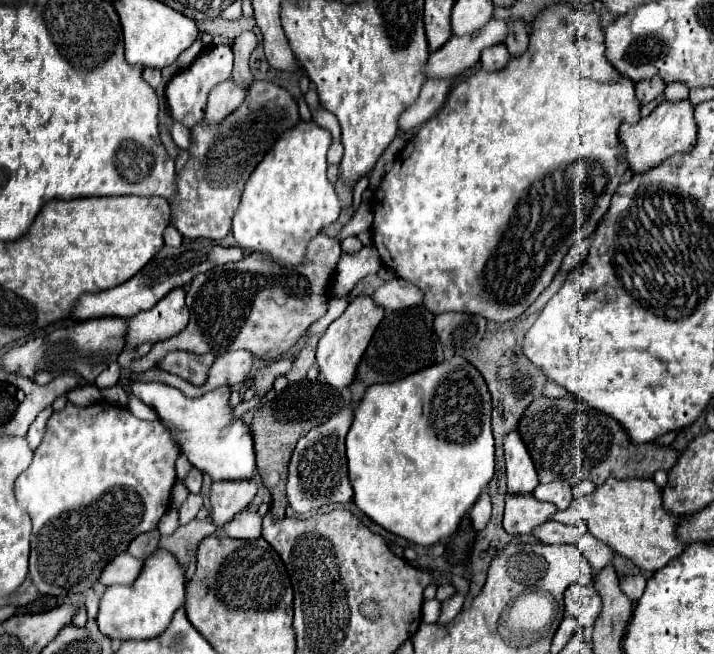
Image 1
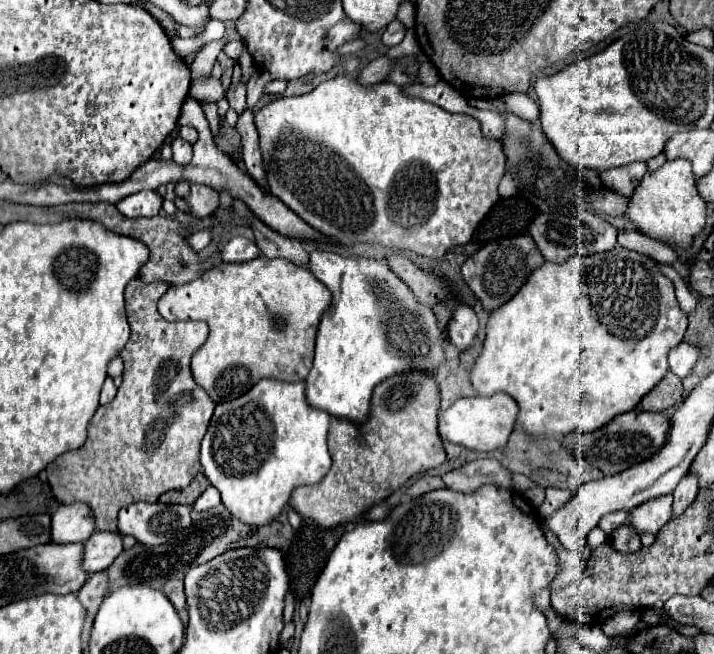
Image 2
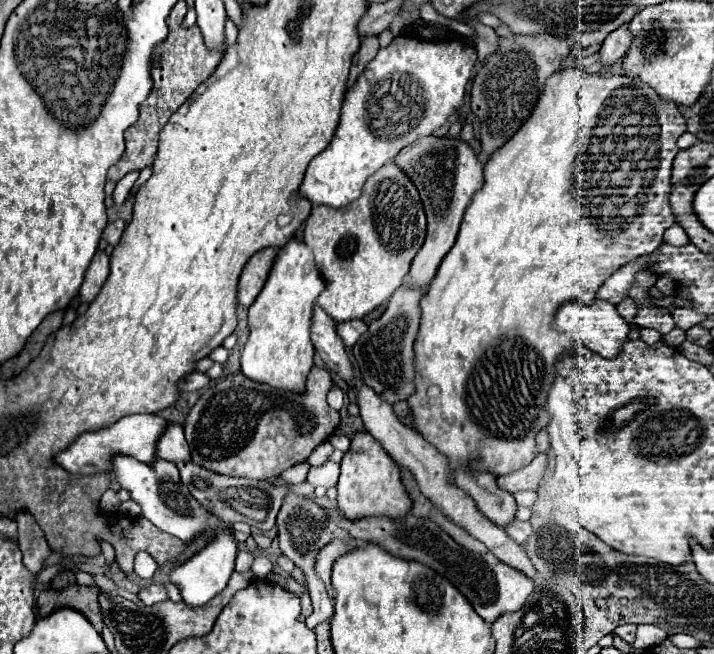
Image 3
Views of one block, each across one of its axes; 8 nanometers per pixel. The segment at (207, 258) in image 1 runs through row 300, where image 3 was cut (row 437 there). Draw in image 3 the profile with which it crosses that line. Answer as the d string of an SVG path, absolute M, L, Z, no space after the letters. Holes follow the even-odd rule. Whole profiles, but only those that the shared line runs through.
M132 414L124 416L122 420L114 422L110 428L100 428L96 432L86 432L78 436L64 452L56 454L56 464L66 468L72 474L98 474L110 470L110 458L116 454L134 456L140 462L154 462L156 460L156 442L168 422L154 414Z

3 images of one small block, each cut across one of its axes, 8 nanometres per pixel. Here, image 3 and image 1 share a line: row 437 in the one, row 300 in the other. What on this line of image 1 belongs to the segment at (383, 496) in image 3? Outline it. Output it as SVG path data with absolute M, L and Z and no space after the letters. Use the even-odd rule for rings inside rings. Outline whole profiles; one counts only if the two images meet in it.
M358 296L348 304L346 312L328 326L328 330L324 332L324 336L320 338L320 342L316 346L316 364L318 364L320 376L324 378L324 382L328 382L338 392L352 384L360 358L362 358L376 326L380 324L382 316L384 316L384 310L380 306L376 306L370 296Z

